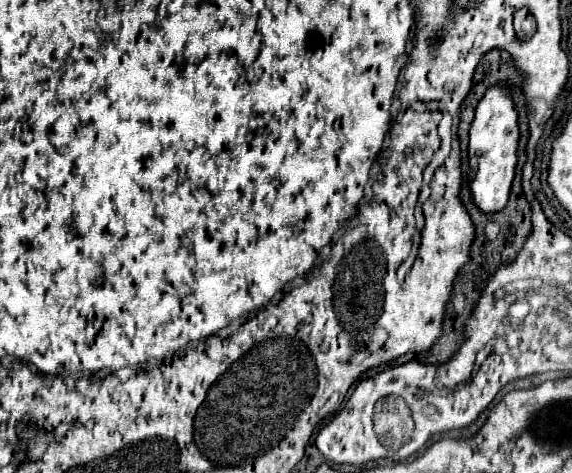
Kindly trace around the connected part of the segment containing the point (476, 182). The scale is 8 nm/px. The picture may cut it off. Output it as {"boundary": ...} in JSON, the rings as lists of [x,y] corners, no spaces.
{"boundary":[[[501,83],[487,89],[483,99],[475,109],[475,119],[469,129],[469,167],[471,167],[471,193],[475,205],[485,213],[501,211],[509,201],[511,183],[515,179],[517,167],[517,147],[519,147],[519,113],[509,89]]]}

